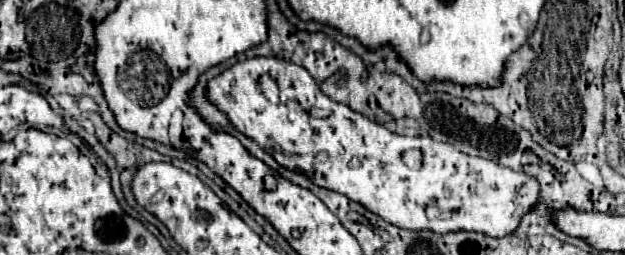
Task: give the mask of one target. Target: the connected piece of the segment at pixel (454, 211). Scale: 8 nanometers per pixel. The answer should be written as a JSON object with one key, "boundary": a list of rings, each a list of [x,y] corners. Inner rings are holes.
{"boundary":[[[263,56],[247,58],[231,66],[217,78],[213,78],[207,84],[207,94],[209,94],[209,100],[217,104],[217,108],[221,108],[229,116],[231,124],[239,132],[253,138],[259,146],[271,152],[273,158],[281,166],[303,172],[317,186],[341,192],[349,196],[351,200],[357,200],[359,204],[363,204],[365,208],[369,208],[371,212],[375,212],[385,222],[397,228],[431,230],[439,234],[467,230],[467,232],[481,232],[493,238],[503,238],[519,226],[523,214],[529,208],[533,208],[533,204],[537,204],[537,198],[539,198],[539,184],[531,176],[523,172],[513,172],[511,168],[499,166],[485,158],[465,156],[463,152],[455,150],[451,144],[439,144],[439,142],[433,142],[431,138],[407,138],[405,136],[405,140],[401,140],[401,148],[405,150],[423,148],[423,164],[419,170],[411,170],[401,162],[399,164],[387,162],[389,158],[387,144],[375,150],[375,162],[371,162],[371,136],[373,136],[371,132],[387,132],[387,128],[371,122],[363,114],[349,110],[345,104],[339,104],[327,98],[317,86],[317,82],[311,78],[311,74],[293,62],[285,62],[279,58],[263,58]],[[263,74],[271,74],[279,82],[279,92],[281,92],[279,104],[271,104],[263,96],[261,86],[259,86],[259,78]],[[319,152],[327,152],[329,160],[327,162],[315,160]]]}

